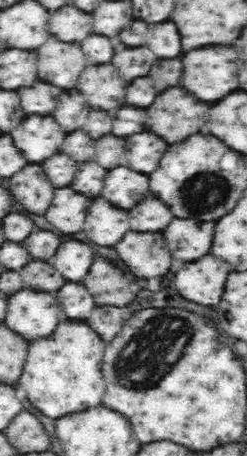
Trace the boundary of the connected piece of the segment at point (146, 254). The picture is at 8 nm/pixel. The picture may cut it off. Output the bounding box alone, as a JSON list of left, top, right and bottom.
[116,231,172,279]

